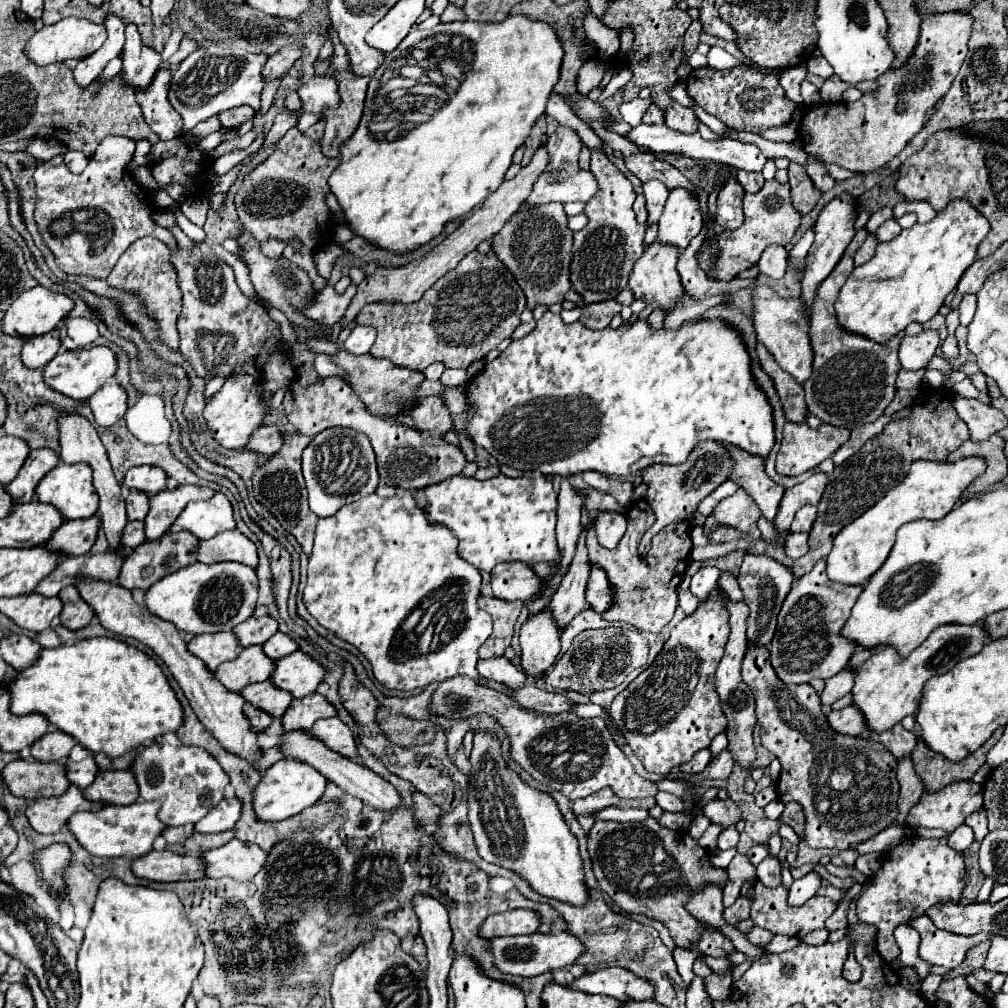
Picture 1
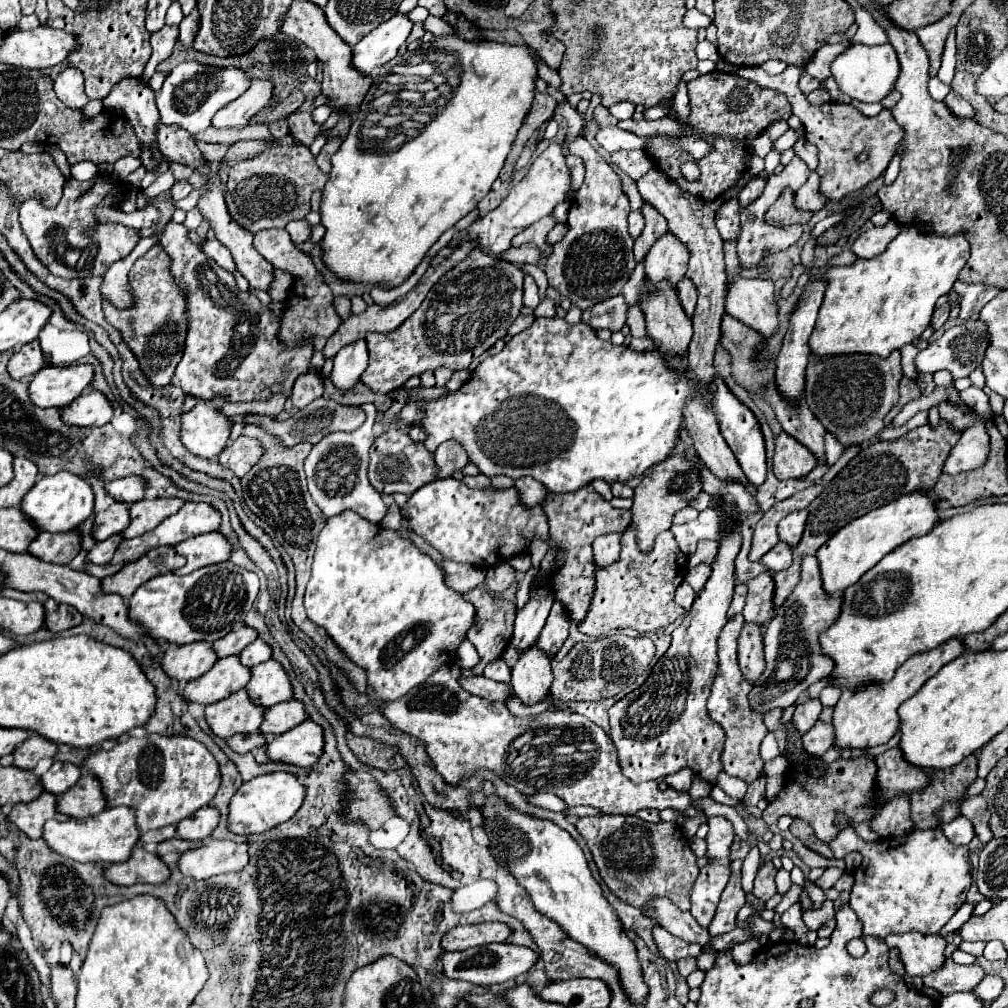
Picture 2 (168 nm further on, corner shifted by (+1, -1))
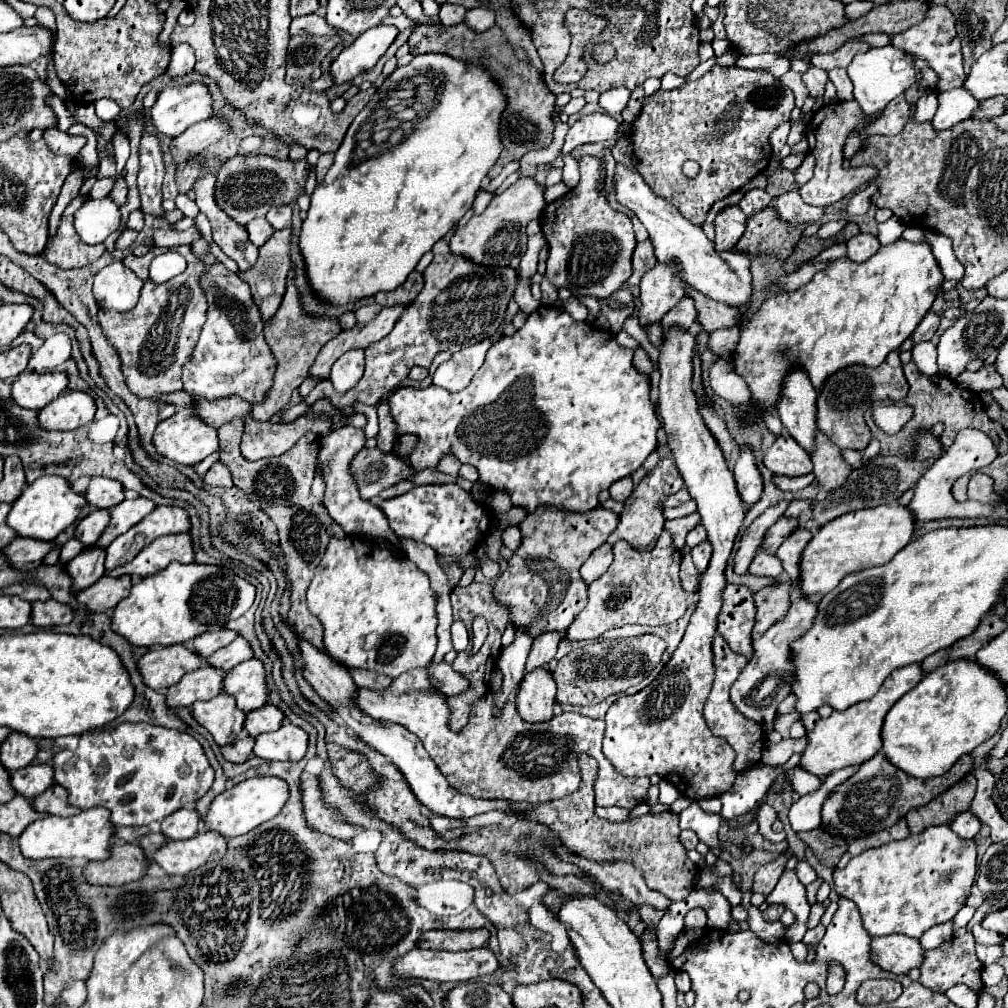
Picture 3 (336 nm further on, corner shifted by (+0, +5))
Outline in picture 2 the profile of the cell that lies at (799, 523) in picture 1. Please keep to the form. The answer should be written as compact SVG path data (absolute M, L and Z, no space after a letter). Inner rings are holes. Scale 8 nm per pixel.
M793 511L791 515L787 515L781 523L779 523L779 537L781 541L789 543L791 547L795 547L801 541L803 529L805 529L805 521L807 521L807 511Z

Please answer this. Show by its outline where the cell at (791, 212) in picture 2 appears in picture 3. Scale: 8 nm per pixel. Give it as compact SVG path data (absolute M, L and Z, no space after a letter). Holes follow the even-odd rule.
M772 207L764 209L762 213L756 213L748 219L746 231L742 239L736 243L736 249L740 253L750 255L772 255L776 259L786 259L794 245L800 241L798 229L788 229L786 223L782 223Z

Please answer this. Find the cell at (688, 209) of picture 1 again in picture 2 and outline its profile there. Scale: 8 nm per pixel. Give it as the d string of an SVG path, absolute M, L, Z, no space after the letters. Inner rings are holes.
M667 231L649 249L649 255L645 257L645 275L653 283L669 279L673 285L677 285L687 273L687 261L689 249L683 247L683 243L671 231Z

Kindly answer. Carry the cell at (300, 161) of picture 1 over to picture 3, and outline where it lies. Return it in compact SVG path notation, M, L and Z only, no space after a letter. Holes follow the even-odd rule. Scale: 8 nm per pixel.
M236 155L216 173L216 203L238 225L246 225L256 217L264 217L270 207L290 205L304 191L306 175L310 173L306 161L280 161L268 155Z

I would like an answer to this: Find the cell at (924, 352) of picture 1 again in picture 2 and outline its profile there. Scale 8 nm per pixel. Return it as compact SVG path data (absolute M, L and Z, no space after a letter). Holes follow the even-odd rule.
M971 317L965 323L959 323L947 329L943 337L939 337L937 341L921 349L915 357L915 365L917 365L917 371L923 371L923 373L935 373L939 369L947 369L953 375L953 379L959 379L959 377L967 377L973 369L979 367L979 361L983 361L985 349L987 349L987 327L985 323L979 323L977 317Z

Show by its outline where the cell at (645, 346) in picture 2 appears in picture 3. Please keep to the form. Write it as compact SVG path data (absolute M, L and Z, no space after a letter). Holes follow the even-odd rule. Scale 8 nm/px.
M642 347L636 349L632 363L634 363L634 369L638 373L644 373L644 375L650 375L652 373L652 363L650 363L650 359L648 359L648 355L646 355L646 351Z

